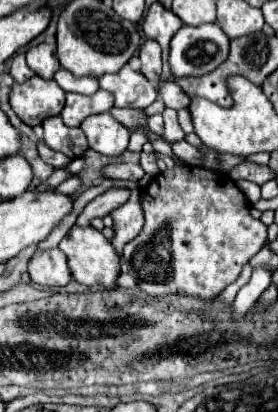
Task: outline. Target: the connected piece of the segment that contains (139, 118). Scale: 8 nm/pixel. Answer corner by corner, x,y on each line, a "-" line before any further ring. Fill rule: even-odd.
112,107
112,117
116,117
128,131
136,131
136,127
140,127
140,129
144,129
144,133
148,135
148,141
158,141
158,139
162,139
164,141
164,137
160,135
152,135
150,131
148,131
148,115
146,115
146,111
144,109
118,109
118,107

